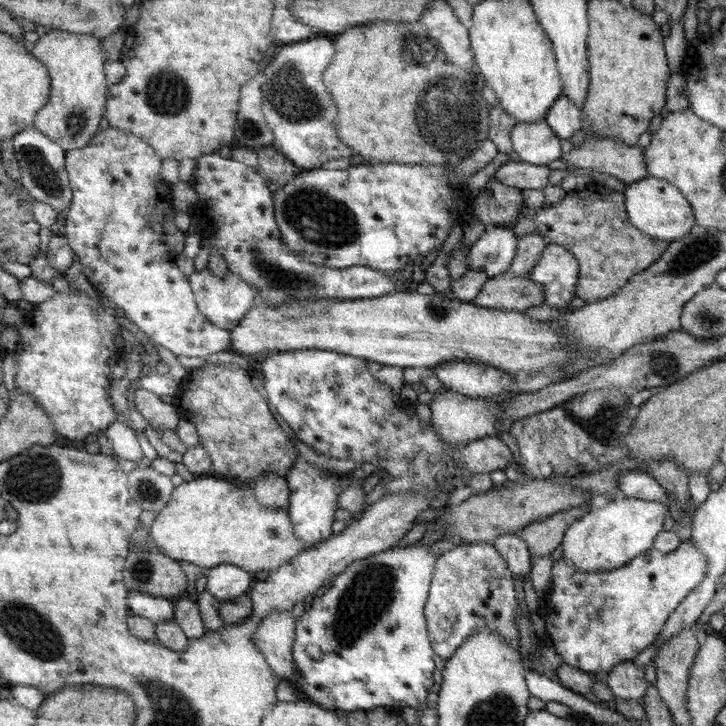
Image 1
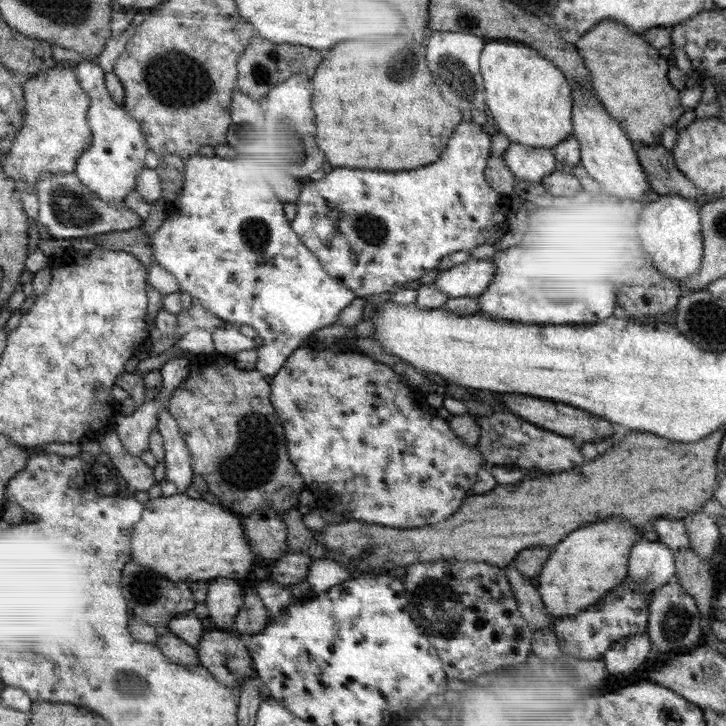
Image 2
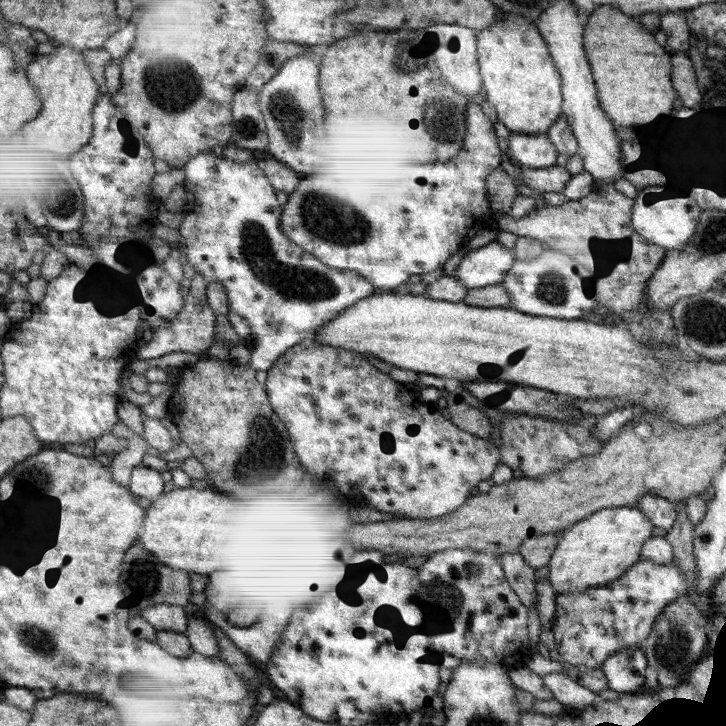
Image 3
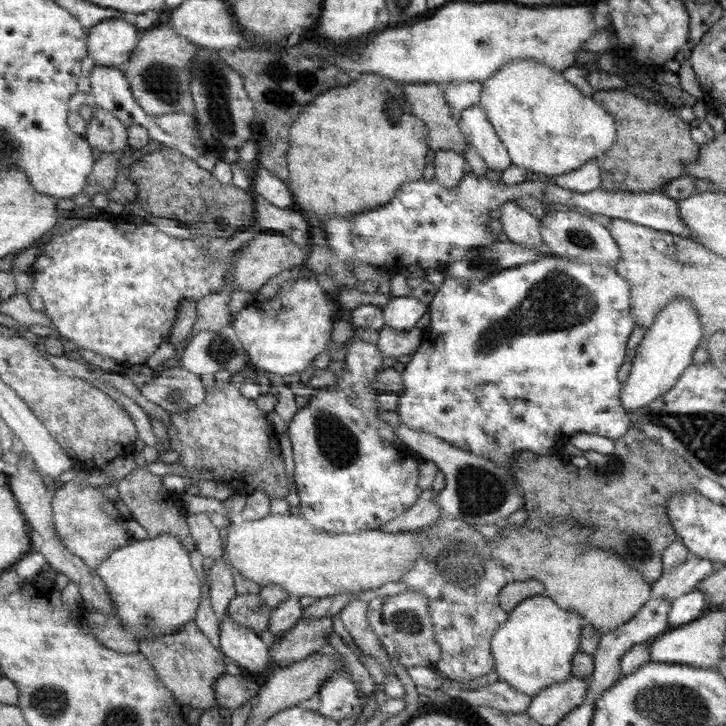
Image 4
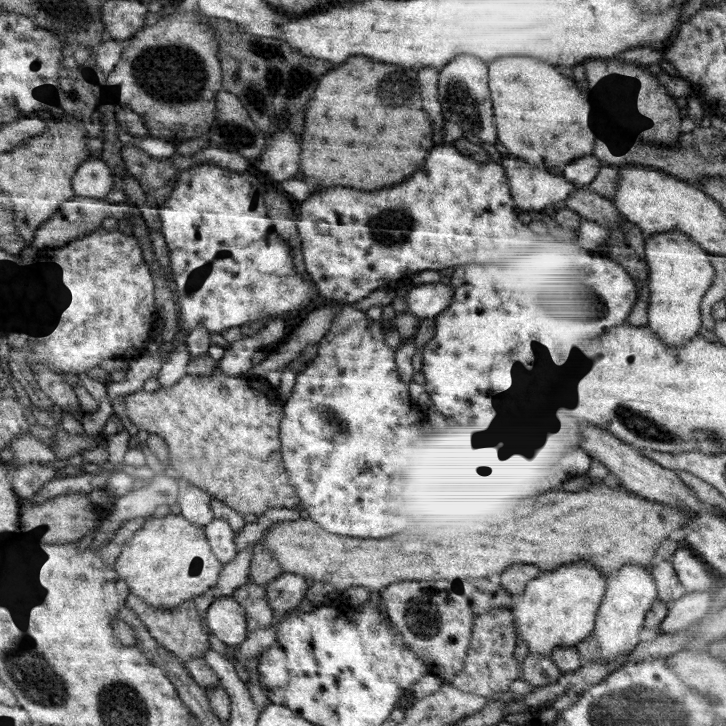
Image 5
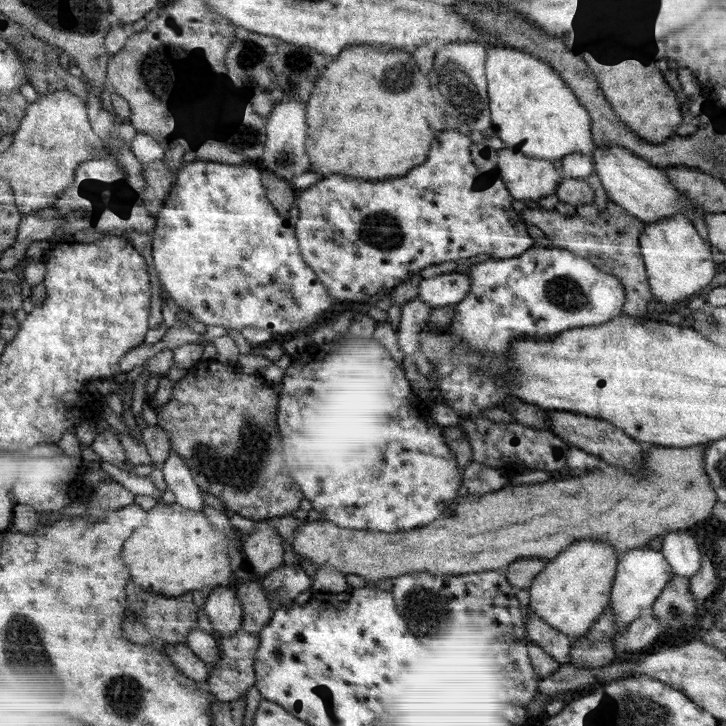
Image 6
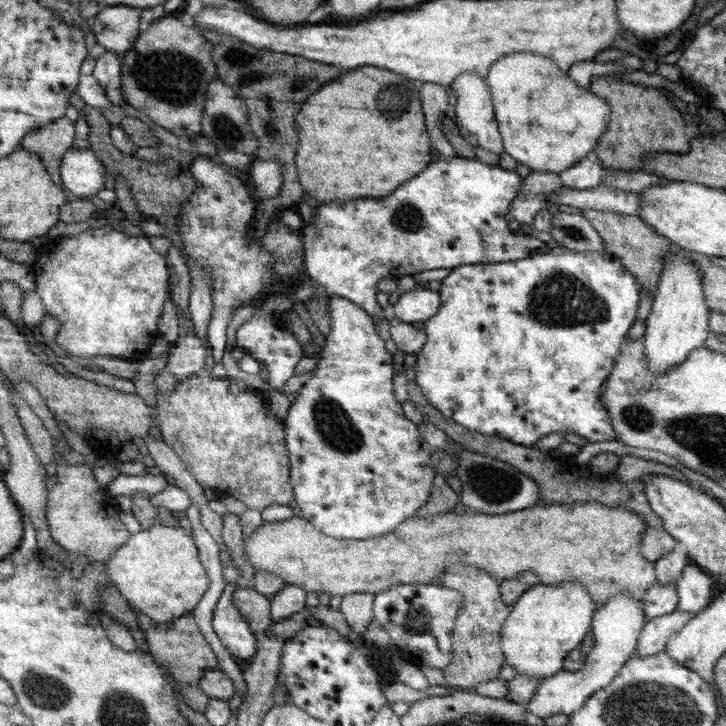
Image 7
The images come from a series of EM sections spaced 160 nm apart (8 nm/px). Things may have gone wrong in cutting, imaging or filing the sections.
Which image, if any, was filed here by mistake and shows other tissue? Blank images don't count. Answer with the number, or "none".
none

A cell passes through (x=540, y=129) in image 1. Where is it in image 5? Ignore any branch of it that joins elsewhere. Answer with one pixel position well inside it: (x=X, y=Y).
(x=535, y=189)

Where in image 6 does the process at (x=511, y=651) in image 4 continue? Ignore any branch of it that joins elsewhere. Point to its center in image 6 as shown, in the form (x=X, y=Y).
(x=573, y=592)

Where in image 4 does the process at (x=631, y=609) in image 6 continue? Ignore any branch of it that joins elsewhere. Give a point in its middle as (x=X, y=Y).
(x=548, y=709)

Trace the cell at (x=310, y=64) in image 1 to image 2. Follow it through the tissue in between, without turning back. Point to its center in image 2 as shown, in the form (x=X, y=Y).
(x=290, y=124)

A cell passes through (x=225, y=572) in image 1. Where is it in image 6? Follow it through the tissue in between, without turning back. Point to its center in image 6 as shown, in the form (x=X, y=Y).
(x=223, y=608)

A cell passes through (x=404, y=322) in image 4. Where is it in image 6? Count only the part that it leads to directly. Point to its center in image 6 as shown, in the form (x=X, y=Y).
(x=449, y=290)

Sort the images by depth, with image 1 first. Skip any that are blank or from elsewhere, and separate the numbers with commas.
1, 3, 2, 6, 5, 7, 4

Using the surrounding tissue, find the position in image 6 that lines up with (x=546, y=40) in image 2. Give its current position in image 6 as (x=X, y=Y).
(x=546, y=40)

